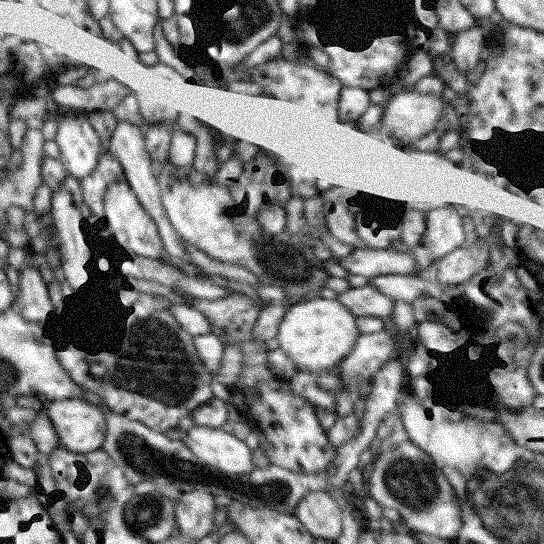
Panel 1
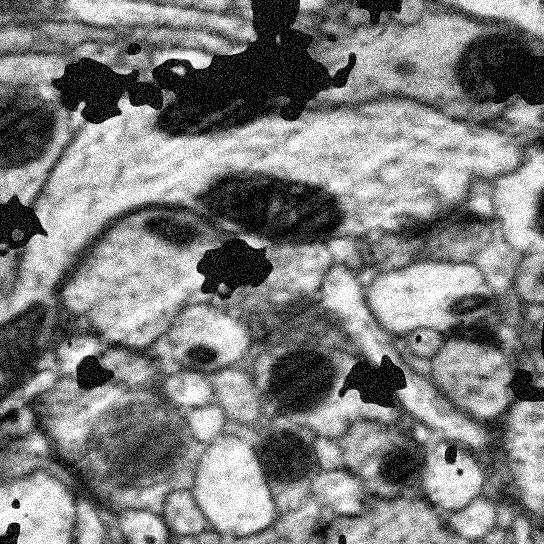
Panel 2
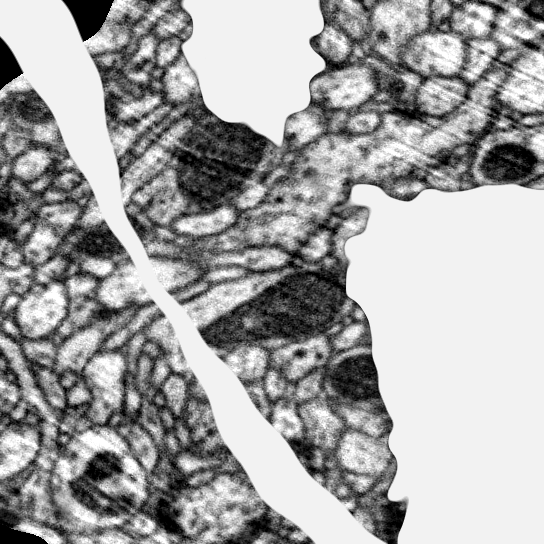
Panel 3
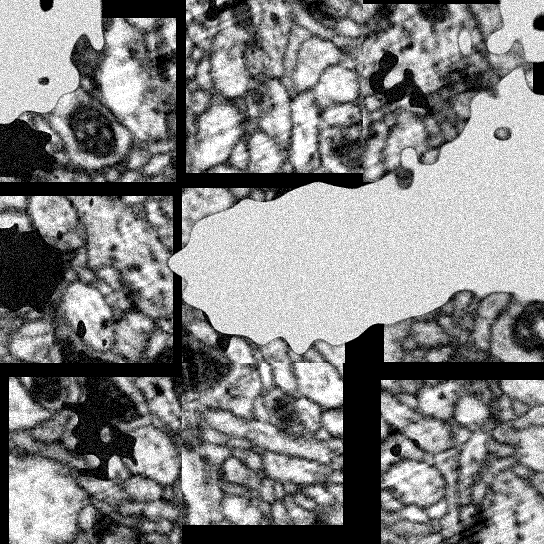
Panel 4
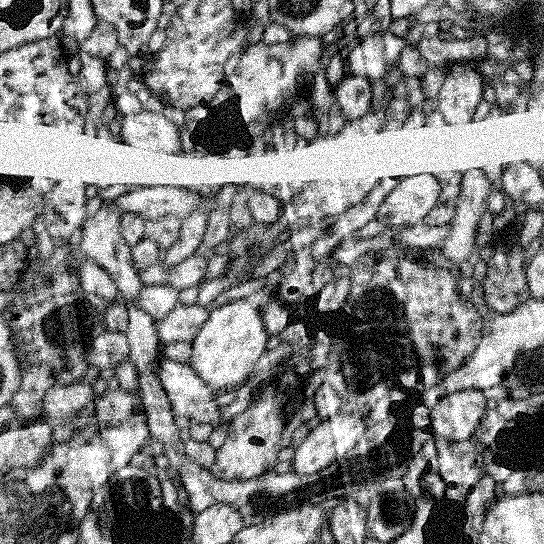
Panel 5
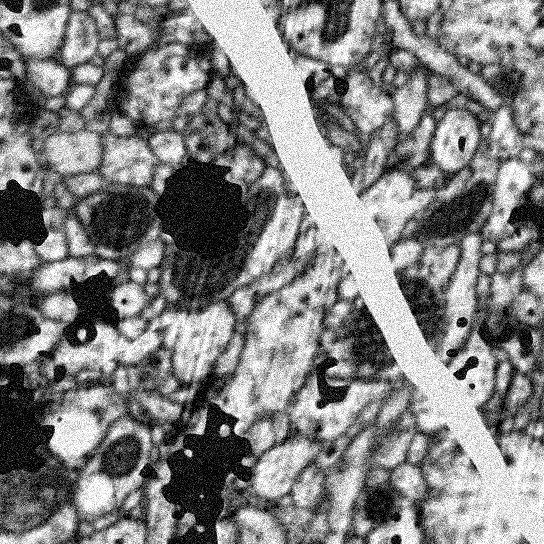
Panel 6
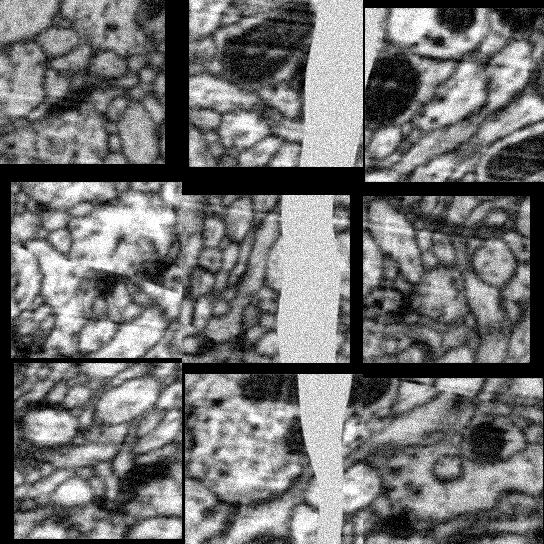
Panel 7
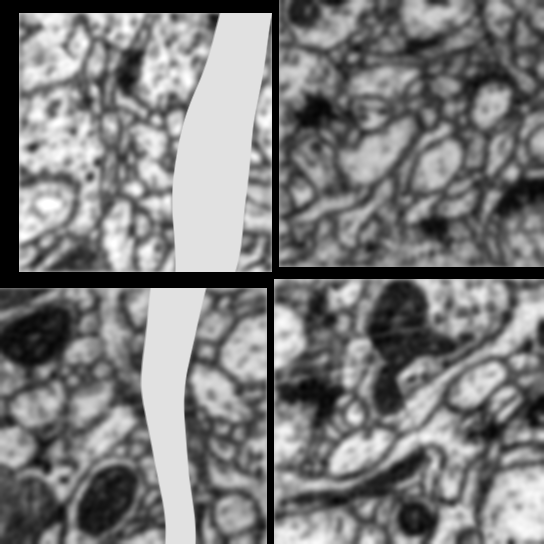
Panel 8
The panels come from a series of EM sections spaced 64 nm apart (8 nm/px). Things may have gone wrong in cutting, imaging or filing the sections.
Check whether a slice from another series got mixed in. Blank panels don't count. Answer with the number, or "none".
2

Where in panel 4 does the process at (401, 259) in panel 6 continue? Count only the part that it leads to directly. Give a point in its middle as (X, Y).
(240, 354)

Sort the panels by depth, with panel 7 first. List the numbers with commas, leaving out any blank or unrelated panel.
7, 8, 5, 1, 4, 3, 6

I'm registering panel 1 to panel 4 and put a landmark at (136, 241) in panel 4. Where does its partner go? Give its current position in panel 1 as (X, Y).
(301, 419)

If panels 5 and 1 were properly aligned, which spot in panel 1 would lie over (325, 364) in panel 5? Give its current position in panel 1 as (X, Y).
(210, 381)

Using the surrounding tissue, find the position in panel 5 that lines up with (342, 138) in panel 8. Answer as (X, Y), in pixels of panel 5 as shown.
(325, 132)

